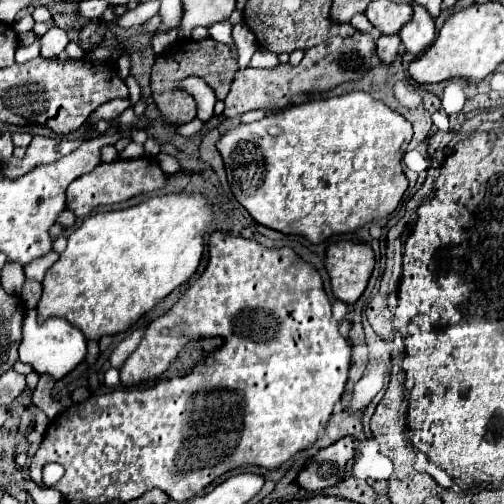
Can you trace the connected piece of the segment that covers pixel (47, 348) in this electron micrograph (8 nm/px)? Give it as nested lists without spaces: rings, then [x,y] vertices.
[[[36,309],[26,311],[24,325],[22,325],[22,343],[20,343],[20,361],[30,363],[34,371],[38,373],[48,373],[54,379],[62,379],[66,373],[70,373],[80,361],[86,357],[86,337],[80,329],[76,329],[72,323],[60,319],[60,317],[50,317],[44,323],[38,321]]]

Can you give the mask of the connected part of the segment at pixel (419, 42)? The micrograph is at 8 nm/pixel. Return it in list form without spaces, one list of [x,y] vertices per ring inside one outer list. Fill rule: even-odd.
[[[412,3],[414,7],[414,17],[412,21],[408,21],[402,31],[398,33],[406,51],[412,55],[420,55],[422,51],[426,51],[434,39],[436,39],[436,29],[434,29],[434,19],[428,15],[428,11],[416,3]]]

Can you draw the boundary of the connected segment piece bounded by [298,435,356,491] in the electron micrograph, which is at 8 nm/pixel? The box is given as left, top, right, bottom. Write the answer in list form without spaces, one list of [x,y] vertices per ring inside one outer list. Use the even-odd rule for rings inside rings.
[[[352,435],[342,437],[330,447],[318,451],[298,475],[298,485],[308,491],[320,491],[338,485],[346,475],[346,465],[354,459],[356,439]]]

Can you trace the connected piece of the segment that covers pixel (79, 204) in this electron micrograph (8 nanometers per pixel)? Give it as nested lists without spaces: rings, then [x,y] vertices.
[[[118,159],[112,163],[100,163],[94,171],[74,179],[66,191],[66,207],[76,215],[76,217],[84,217],[90,211],[94,211],[94,207],[98,205],[110,205],[110,203],[120,203],[126,201],[138,193],[150,193],[156,191],[158,187],[164,187],[166,183],[166,175],[162,173],[162,169],[158,167],[156,159]]]

